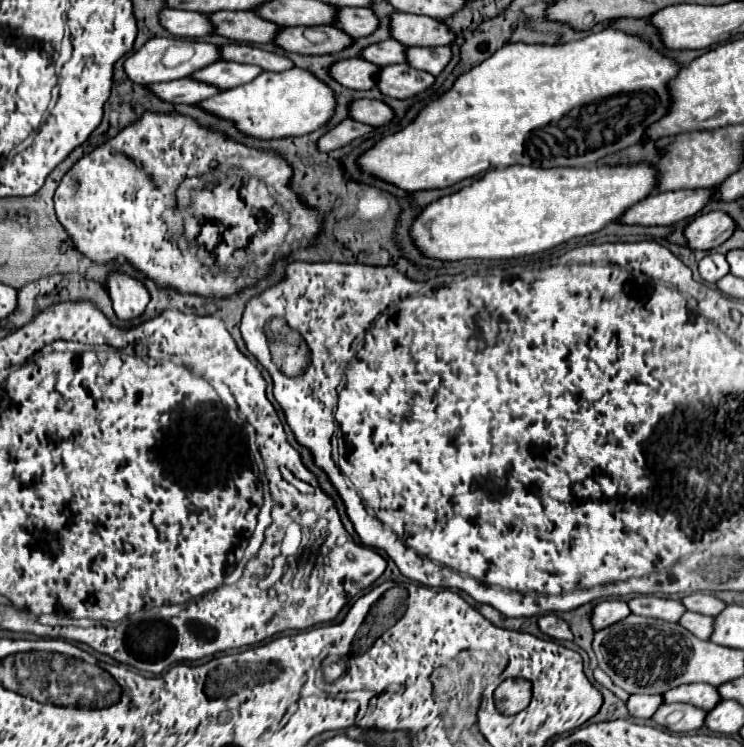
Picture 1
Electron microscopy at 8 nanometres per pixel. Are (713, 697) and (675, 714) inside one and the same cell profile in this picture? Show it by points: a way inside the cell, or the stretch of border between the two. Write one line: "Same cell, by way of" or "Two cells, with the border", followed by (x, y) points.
Two cells, with the border (663, 703), (691, 704), (707, 712)

